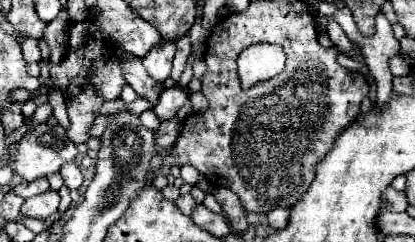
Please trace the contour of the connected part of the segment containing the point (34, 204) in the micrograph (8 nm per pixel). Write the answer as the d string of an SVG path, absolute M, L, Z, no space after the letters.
M45 192L37 198L29 198L21 206L21 216L23 218L49 218L51 214L57 212L59 206L59 194L57 192Z

